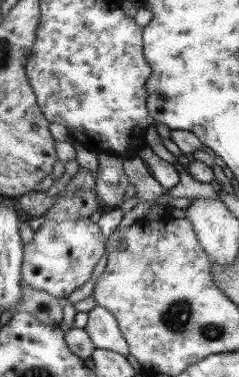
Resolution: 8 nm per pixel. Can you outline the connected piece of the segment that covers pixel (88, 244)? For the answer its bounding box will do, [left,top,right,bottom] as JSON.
[20,217,106,298]

